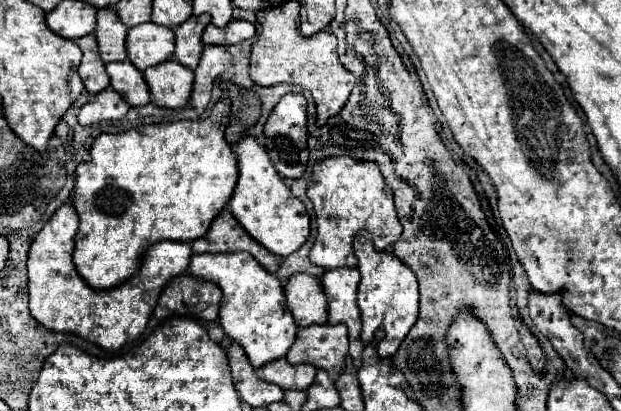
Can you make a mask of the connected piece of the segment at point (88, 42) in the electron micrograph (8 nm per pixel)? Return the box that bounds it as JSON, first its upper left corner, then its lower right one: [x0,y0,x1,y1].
[77,36,109,96]

